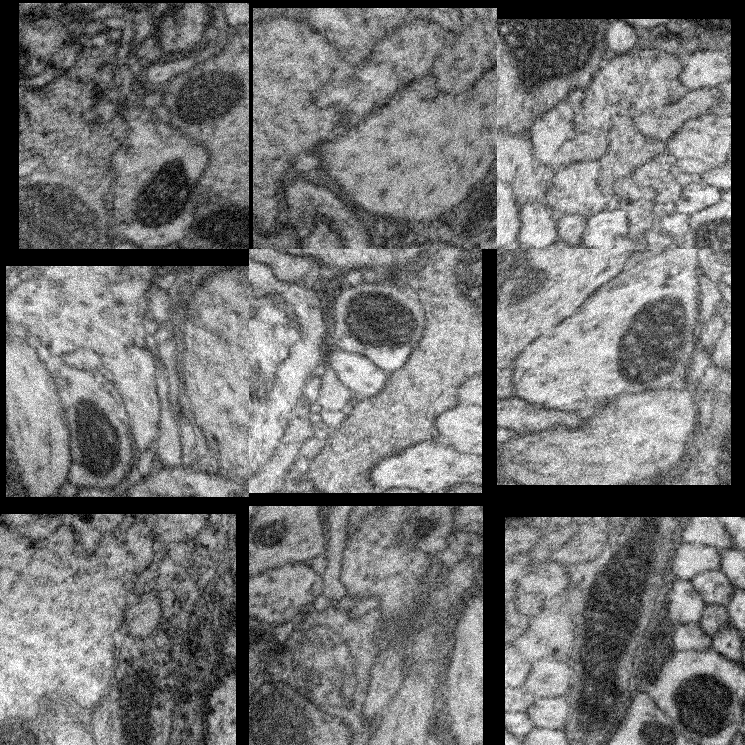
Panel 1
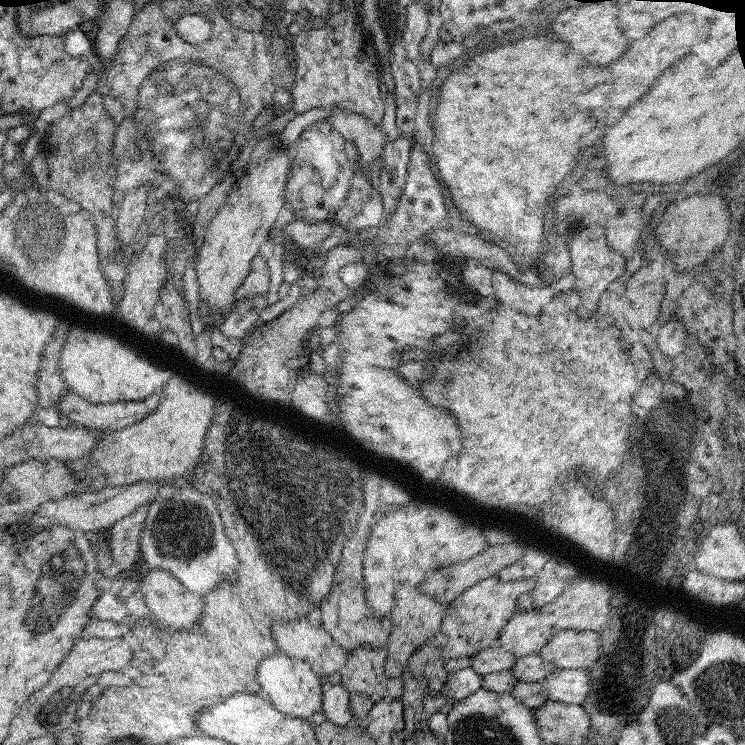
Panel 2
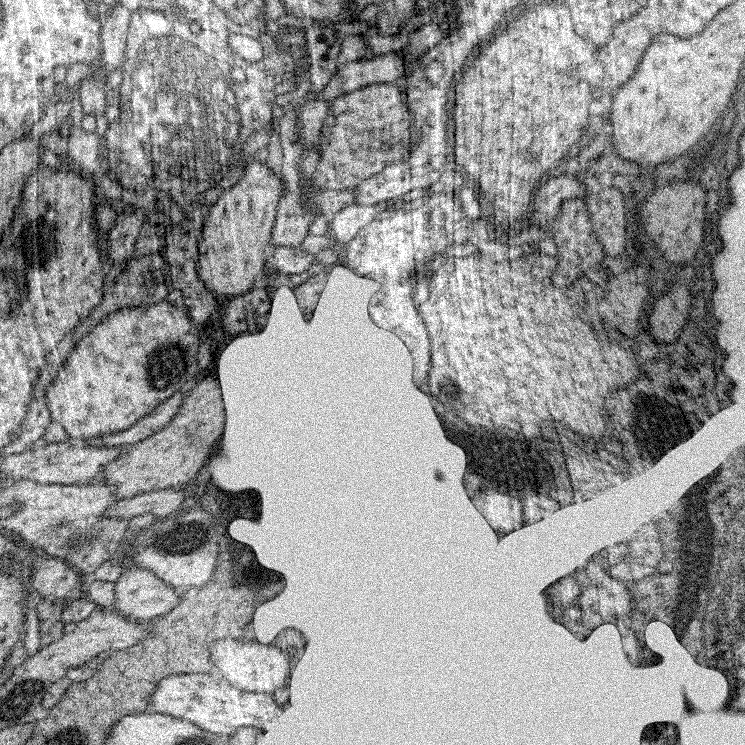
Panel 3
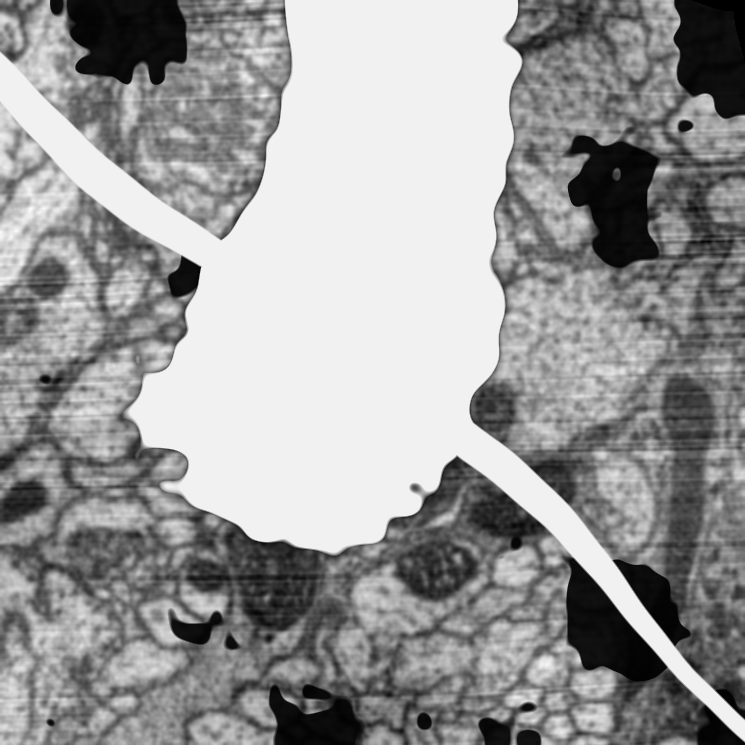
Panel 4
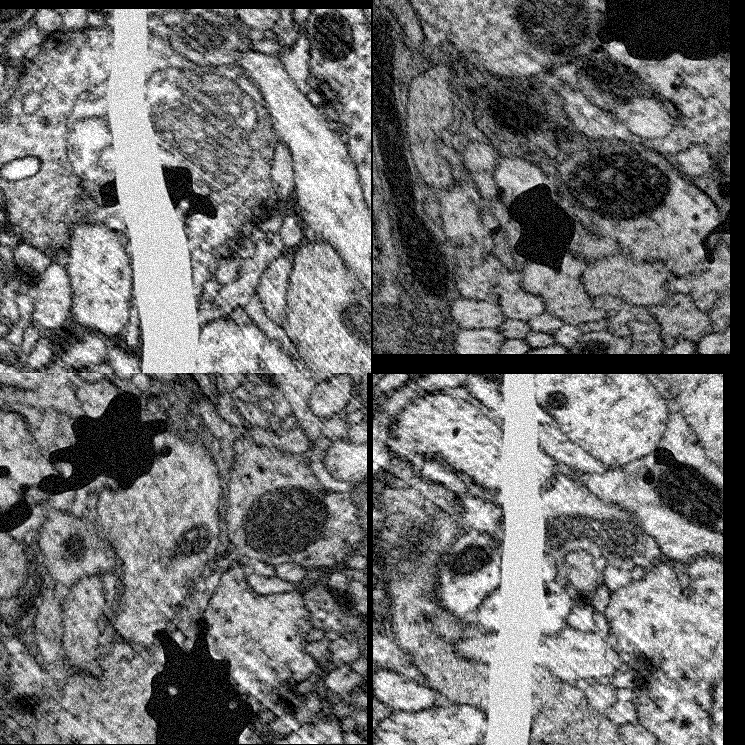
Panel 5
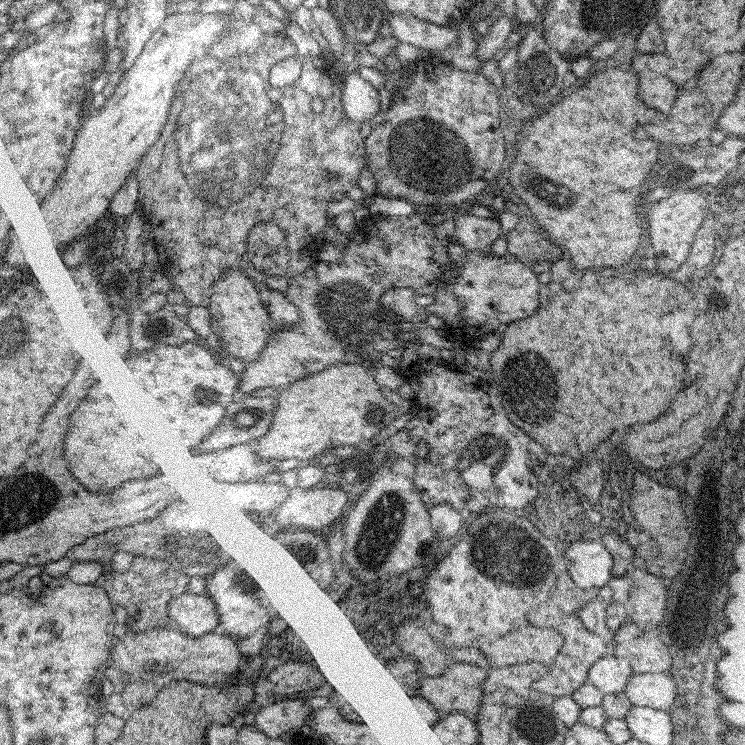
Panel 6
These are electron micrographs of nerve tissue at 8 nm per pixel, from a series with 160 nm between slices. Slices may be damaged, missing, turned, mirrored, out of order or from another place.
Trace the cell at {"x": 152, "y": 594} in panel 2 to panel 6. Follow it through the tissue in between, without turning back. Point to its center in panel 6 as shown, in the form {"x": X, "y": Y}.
{"x": 195, "y": 617}

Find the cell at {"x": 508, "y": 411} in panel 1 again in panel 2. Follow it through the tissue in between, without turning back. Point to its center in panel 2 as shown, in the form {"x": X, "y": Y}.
{"x": 77, "y": 410}

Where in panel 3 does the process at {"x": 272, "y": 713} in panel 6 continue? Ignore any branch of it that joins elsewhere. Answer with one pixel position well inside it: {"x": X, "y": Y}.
{"x": 255, "y": 667}

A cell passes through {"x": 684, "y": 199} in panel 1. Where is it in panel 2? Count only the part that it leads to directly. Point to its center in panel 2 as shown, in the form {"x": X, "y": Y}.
{"x": 462, "y": 684}

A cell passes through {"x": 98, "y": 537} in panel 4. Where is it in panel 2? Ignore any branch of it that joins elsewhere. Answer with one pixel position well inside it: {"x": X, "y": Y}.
{"x": 26, "y": 487}

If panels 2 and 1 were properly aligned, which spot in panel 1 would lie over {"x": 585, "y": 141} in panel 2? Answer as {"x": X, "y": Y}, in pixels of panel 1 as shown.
{"x": 349, "y": 144}

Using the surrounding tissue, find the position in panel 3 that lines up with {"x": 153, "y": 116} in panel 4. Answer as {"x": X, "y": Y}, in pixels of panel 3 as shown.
{"x": 131, "y": 97}

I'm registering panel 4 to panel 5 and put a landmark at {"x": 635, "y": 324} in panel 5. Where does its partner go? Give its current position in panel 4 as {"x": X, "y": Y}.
{"x": 443, "y": 710}

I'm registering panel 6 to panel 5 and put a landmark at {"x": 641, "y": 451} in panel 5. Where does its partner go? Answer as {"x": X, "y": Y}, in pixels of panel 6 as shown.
{"x": 75, "y": 460}

